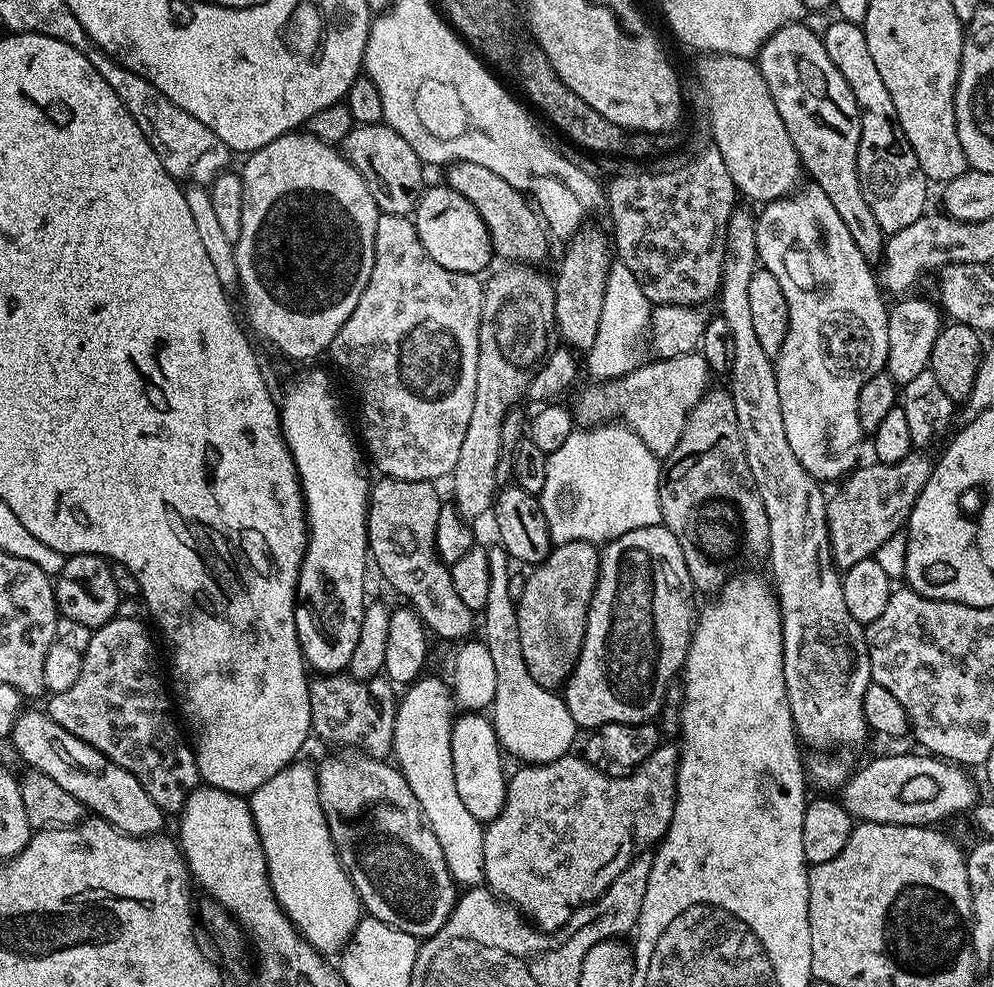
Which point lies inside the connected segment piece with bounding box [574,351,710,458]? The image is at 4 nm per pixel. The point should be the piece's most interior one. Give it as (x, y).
(654, 400)

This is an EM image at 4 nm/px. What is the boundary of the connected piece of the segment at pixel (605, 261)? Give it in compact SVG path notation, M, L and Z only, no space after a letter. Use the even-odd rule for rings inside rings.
M585 226L567 241L568 249L560 260L560 269L554 272L556 285L556 330L567 347L580 354L587 354L594 346L594 338L598 335L598 318L602 318L602 298L606 296L606 278L614 263L614 248L610 243L607 231Z

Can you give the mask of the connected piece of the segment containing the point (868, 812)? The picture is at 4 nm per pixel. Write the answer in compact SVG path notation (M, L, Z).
M892 754L874 759L857 773L851 773L840 790L840 801L854 820L892 825L932 826L955 813L969 811L978 800L976 786L961 765L941 760L930 754Z

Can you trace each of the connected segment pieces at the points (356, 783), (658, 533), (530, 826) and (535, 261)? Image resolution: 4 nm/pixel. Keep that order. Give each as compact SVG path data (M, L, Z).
M359 750L333 752L336 753L326 757L316 768L318 798L330 838L340 855L340 864L347 870L354 890L360 895L363 911L369 917L380 919L390 927L417 938L438 934L456 905L458 885L446 866L442 846L438 846L432 825L425 820L418 798L414 798L414 790L410 790L399 767L393 766L387 759L376 759Z
M663 523L630 530L619 536L618 539L609 540L603 545L600 553L600 576L596 580L596 589L592 595L592 602L588 606L588 625L584 635L584 645L580 651L580 657L572 668L571 676L568 677L562 688L564 701L570 710L570 718L574 718L577 729L595 730L604 724L643 724L659 717L667 687L681 675L684 659L692 644L694 627L692 596L694 597L694 589L690 570L686 570L686 558L682 558L682 546L678 546L678 538L674 538L674 534L670 534L670 530L664 527Z
M664 742L659 748L650 754L637 768L631 769L627 774L612 774L616 776L607 776L604 772L599 772L595 763L587 759L579 760L576 754L569 754L558 758L549 764L529 764L520 766L516 773L511 773L508 781L508 793L506 802L498 814L498 818L487 821L484 830L484 878L487 887L491 888L501 900L507 900L513 908L519 908L521 913L535 927L542 932L558 932L564 927L564 923L577 912L583 904L591 904L592 901L600 897L605 890L630 866L630 862L639 856L641 852L647 852L653 846L663 840L664 835L668 832L670 818L674 814L676 805L676 779L680 769L680 748L675 743Z
M465 160L447 165L446 172L448 187L458 190L458 194L462 194L462 198L466 198L478 214L482 214L482 222L486 222L486 230L492 239L493 253L499 259L501 256L504 262L536 266L541 263L539 260L547 258L550 236L546 225L521 189L510 186L506 178L498 178L494 170L478 168Z

